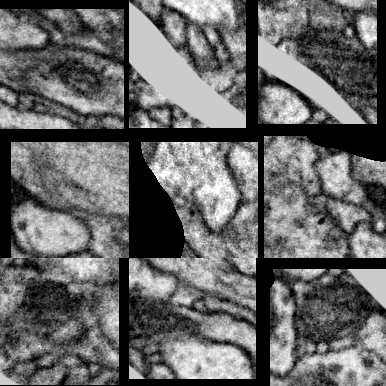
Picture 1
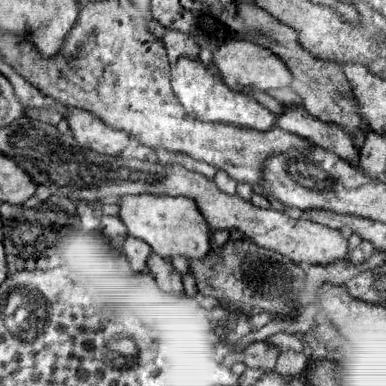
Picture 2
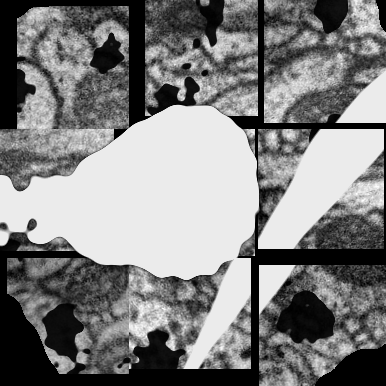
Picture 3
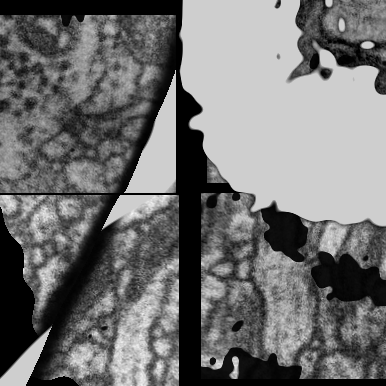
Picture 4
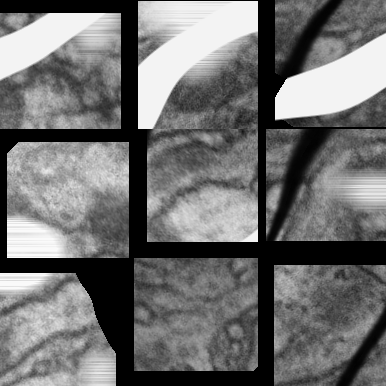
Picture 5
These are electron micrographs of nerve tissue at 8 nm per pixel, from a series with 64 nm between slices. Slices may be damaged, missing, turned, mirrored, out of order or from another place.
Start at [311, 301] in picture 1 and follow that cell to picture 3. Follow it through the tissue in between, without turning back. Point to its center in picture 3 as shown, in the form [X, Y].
[89, 282]

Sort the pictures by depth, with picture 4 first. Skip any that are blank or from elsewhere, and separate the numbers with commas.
4, 3, 5, 2, 1

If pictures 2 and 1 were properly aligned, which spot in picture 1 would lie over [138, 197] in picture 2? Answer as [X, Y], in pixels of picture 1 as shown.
[187, 344]

